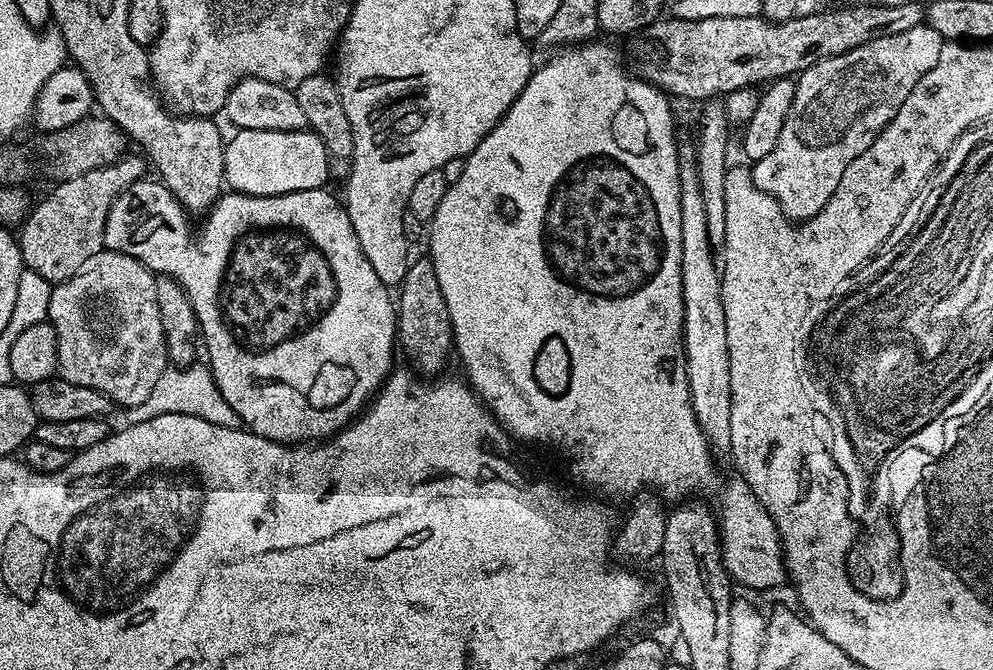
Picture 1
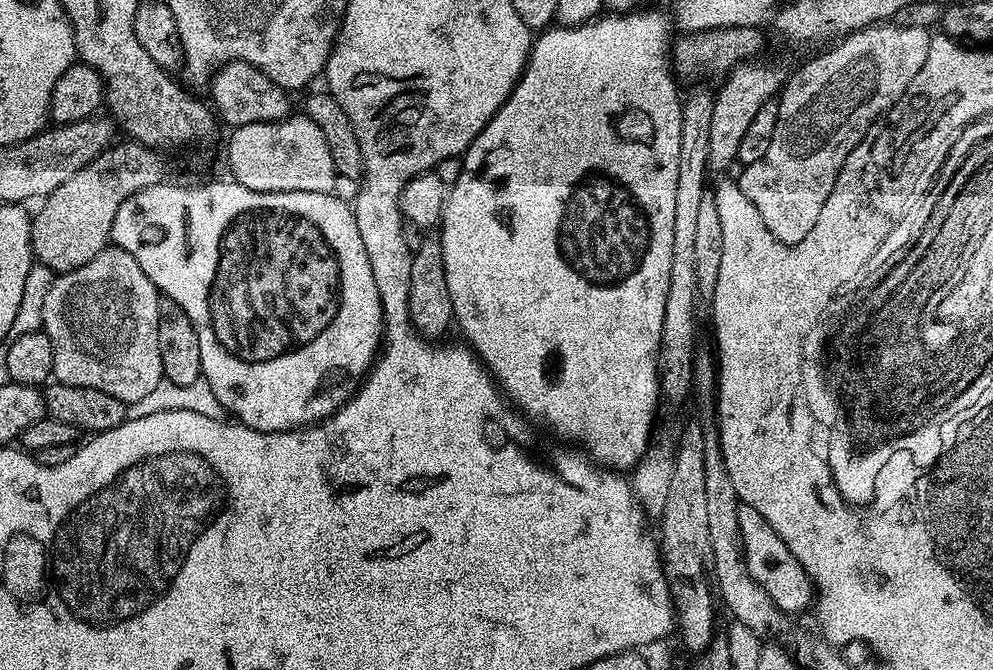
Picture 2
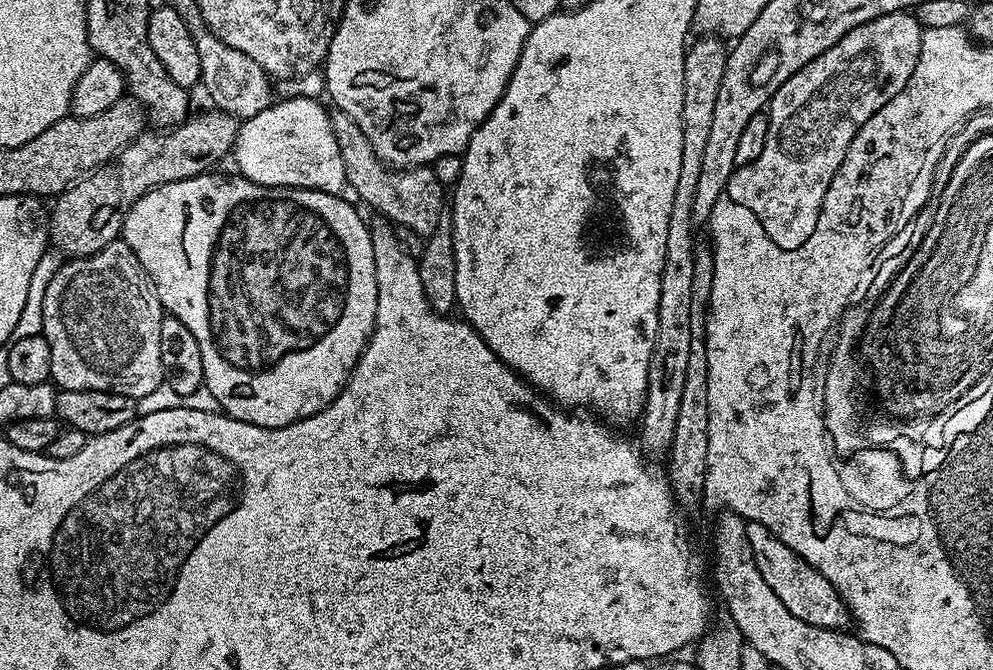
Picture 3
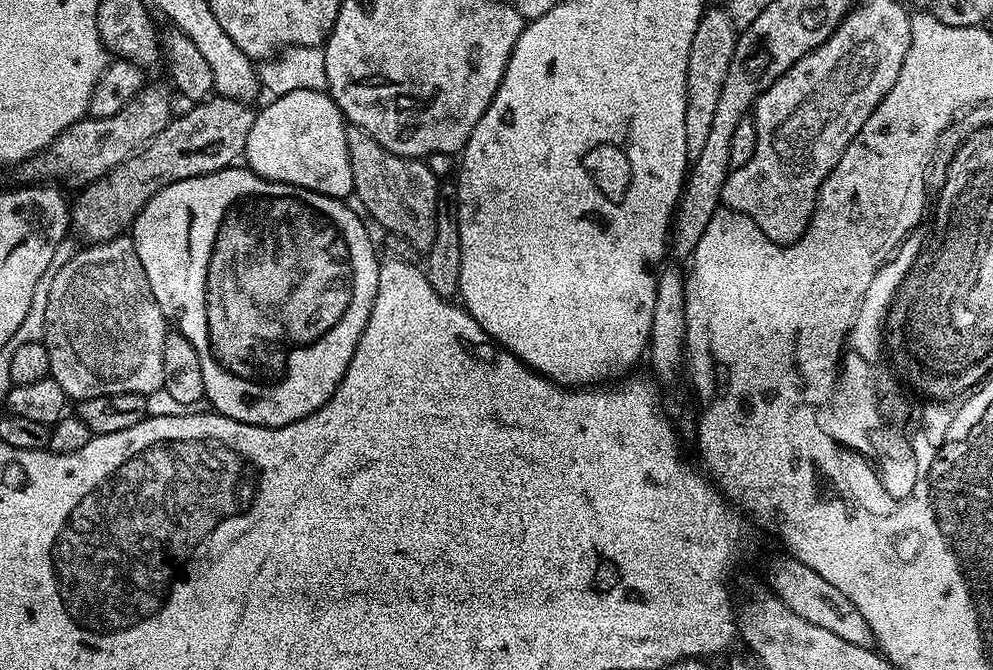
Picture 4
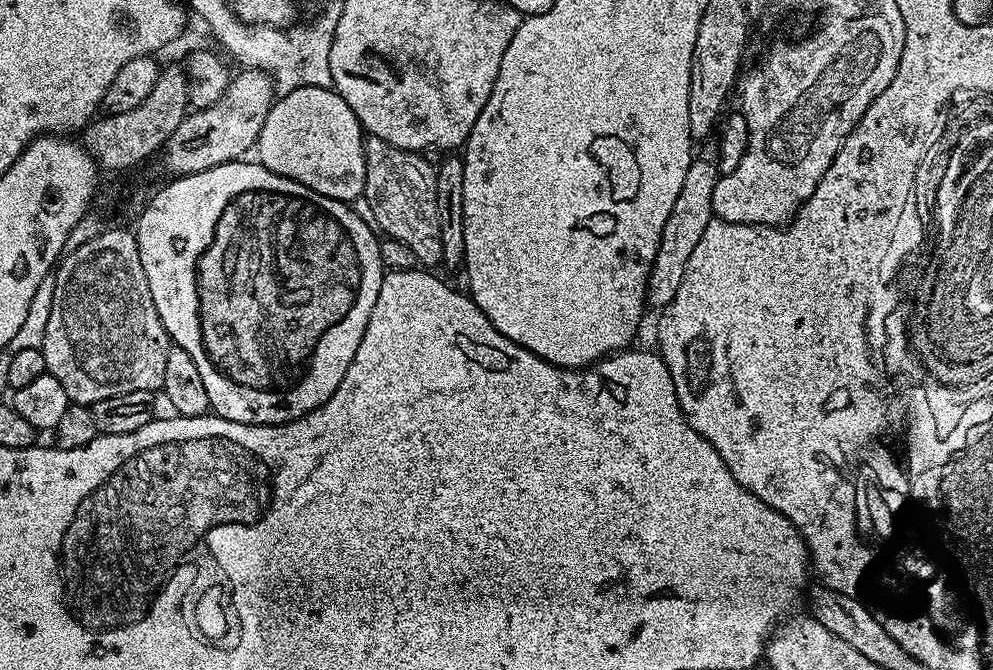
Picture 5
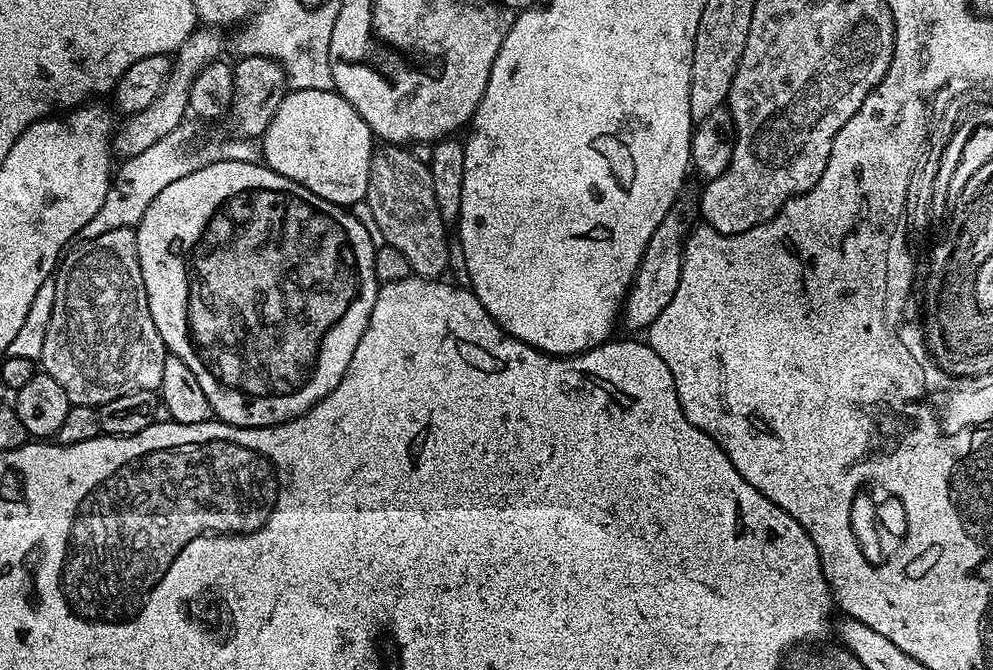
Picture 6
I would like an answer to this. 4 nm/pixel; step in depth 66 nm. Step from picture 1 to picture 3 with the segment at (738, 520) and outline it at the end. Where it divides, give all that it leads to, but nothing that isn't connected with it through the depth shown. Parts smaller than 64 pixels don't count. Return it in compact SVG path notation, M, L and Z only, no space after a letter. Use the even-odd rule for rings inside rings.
M749 523L748 537L756 555L758 571L762 574L762 582L766 582L766 586L770 586L774 594L778 594L782 606L786 606L786 610L790 610L794 618L802 618L802 622L810 622L810 626L819 628L844 630L849 627L847 624L848 620L850 624L850 609L845 604L844 597L821 572L814 570L814 566L810 566L801 556L794 554L794 550L790 550L786 542L770 534L766 526Z

